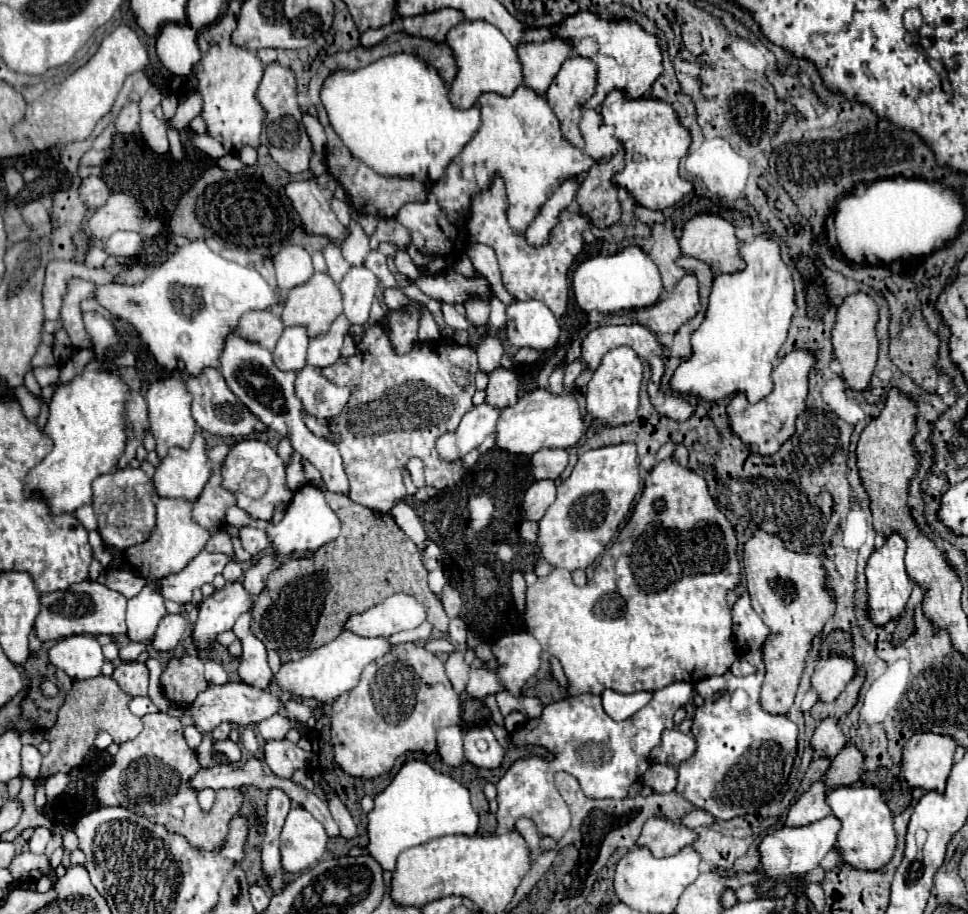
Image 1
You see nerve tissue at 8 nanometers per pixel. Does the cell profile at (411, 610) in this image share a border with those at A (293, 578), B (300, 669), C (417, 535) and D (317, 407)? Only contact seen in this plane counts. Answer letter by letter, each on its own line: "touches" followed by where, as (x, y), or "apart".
A: touches (385, 599)
B: touches (365, 637)
C: apart
D: apart

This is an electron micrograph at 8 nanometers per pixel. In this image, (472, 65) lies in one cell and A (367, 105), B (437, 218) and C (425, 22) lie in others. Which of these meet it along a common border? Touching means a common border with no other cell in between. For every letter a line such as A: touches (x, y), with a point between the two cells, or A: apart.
A: touches (453, 104)
B: touches (498, 93)
C: touches (450, 29)

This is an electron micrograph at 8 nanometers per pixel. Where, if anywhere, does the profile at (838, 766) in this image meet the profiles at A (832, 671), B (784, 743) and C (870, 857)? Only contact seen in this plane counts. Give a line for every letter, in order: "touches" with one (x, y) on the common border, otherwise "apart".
A: apart
B: apart
C: touches (842, 785)

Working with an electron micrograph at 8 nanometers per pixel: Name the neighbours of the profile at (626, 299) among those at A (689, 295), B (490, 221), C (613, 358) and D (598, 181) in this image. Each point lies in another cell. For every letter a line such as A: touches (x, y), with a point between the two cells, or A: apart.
A: touches (644, 307)
B: touches (570, 273)
C: apart
D: apart

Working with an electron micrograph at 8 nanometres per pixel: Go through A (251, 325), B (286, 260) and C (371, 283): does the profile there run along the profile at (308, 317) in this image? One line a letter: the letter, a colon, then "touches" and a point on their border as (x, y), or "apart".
A: touches (281, 318)
B: touches (298, 285)
C: touches (341, 298)

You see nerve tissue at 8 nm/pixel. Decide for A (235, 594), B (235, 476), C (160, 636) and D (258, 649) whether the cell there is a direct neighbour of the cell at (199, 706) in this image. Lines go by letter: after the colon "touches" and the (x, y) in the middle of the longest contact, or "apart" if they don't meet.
A: apart
B: apart
C: apart
D: touches (251, 685)

